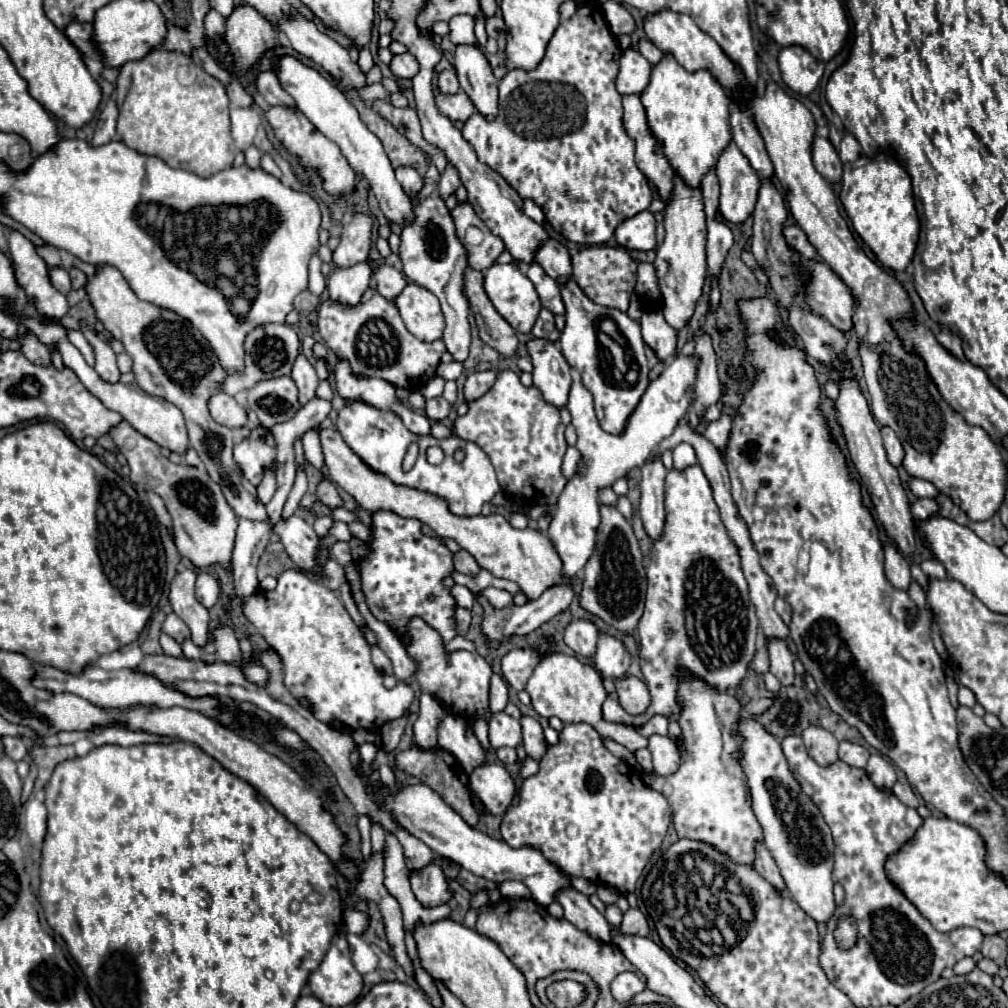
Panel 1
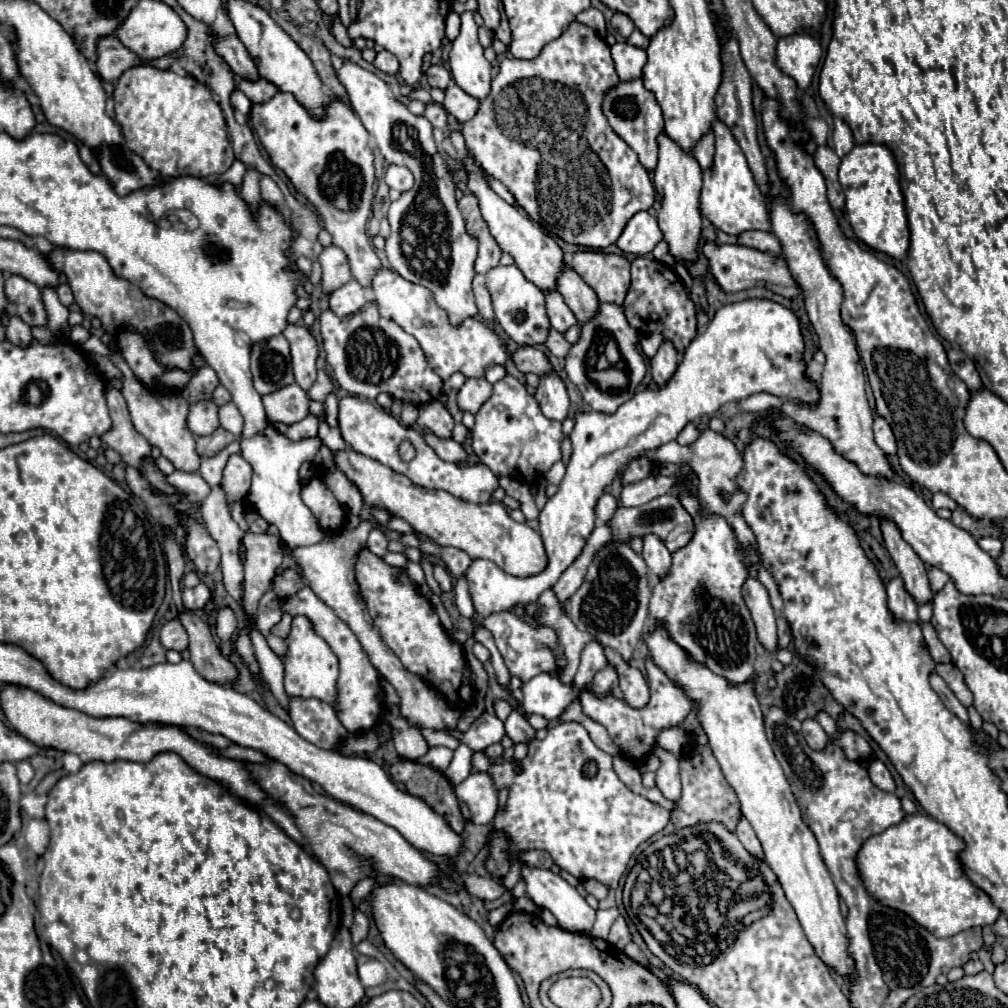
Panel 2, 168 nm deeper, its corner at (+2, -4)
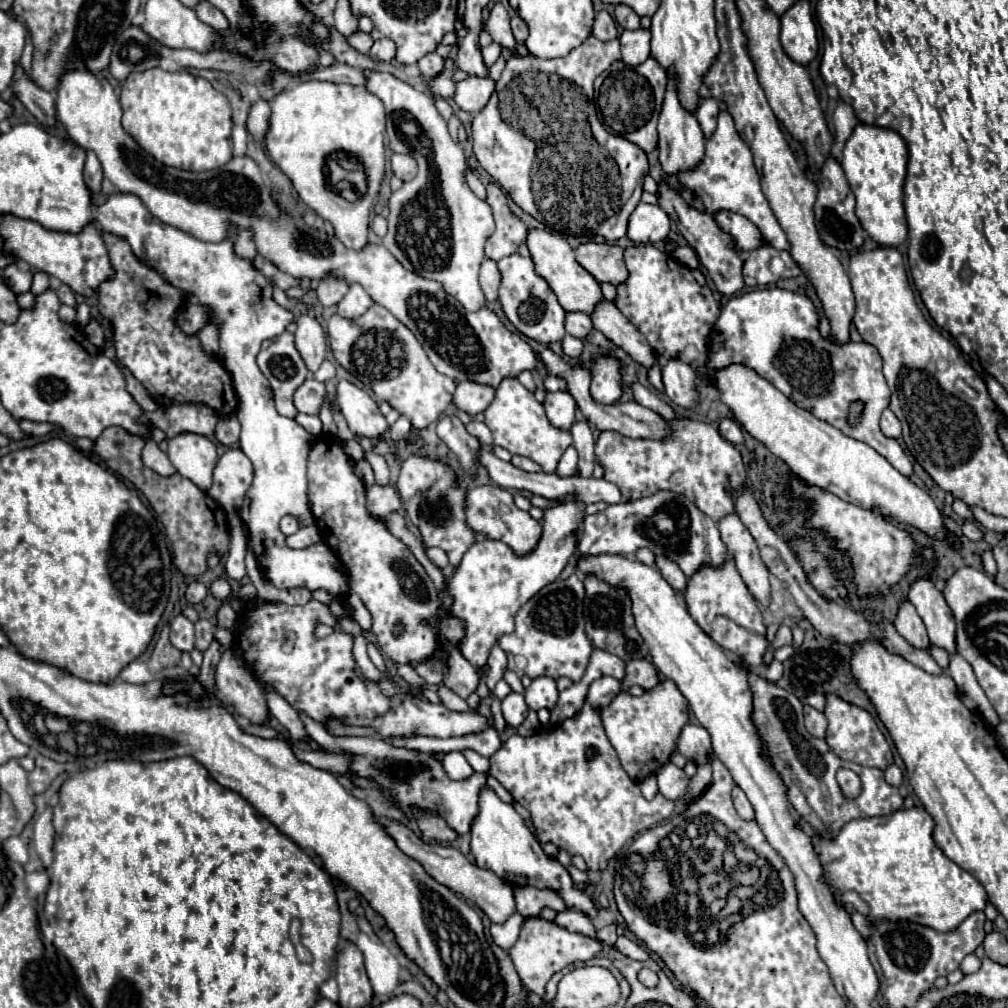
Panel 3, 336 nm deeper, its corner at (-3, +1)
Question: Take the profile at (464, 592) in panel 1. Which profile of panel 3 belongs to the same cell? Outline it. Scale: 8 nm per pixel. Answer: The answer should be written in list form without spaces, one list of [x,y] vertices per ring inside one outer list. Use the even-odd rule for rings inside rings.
[[[431,547],[431,549],[427,549],[427,557],[437,565],[437,567],[447,567],[449,565],[449,559],[447,559],[447,555],[445,555],[445,551],[441,551],[441,549],[437,549],[437,547]]]

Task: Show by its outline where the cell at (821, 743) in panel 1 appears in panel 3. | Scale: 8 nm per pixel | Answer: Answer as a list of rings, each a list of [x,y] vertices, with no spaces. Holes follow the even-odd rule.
[[[805,705],[805,727],[813,737],[825,737],[827,731],[827,719],[821,711]]]

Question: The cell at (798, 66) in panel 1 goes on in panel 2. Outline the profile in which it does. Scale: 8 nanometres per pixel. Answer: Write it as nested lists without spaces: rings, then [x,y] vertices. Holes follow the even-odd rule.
[[[804,30],[800,34],[778,38],[776,64],[784,74],[796,80],[798,88],[806,88],[820,62],[820,54],[822,48],[818,40],[808,30]]]

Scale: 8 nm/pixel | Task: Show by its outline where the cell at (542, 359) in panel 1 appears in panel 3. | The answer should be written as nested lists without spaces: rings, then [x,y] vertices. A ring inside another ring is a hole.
[[[555,391],[555,393],[547,393],[545,401],[545,411],[549,421],[559,427],[559,429],[569,429],[571,423],[575,421],[575,399],[567,393],[567,391]]]

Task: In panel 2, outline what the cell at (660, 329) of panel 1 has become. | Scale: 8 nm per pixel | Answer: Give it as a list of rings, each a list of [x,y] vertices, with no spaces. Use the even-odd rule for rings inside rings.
[[[664,342],[658,350],[658,354],[650,360],[650,372],[652,372],[652,380],[658,386],[664,386],[672,374],[678,368],[678,354],[676,348],[672,346],[672,342]]]

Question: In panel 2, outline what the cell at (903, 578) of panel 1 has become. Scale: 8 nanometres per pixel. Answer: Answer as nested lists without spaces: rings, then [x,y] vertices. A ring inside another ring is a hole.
[[[894,578],[888,584],[888,608],[896,620],[918,622],[918,604],[908,596],[900,578]]]

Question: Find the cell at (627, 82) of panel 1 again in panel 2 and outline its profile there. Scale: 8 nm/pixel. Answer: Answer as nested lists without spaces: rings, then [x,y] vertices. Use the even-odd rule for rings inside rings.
[[[616,42],[612,46],[612,58],[616,62],[616,72],[620,80],[634,80],[642,76],[646,50],[632,46],[628,42]]]

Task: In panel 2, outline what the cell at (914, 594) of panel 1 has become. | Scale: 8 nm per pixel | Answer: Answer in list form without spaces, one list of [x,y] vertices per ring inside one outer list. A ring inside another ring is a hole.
[[[924,624],[922,632],[924,632],[924,640],[926,640],[928,648],[930,648],[932,660],[934,660],[934,662],[950,662],[950,652],[948,652],[948,650],[944,648],[944,644],[938,640],[938,636],[936,636],[936,632],[934,632],[934,628],[932,628],[932,624]]]

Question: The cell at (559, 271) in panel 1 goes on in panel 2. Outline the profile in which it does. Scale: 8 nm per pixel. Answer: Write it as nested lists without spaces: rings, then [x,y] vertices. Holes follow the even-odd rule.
[[[570,266],[564,268],[564,272],[558,280],[558,292],[562,294],[564,302],[574,312],[574,316],[578,318],[580,324],[590,322],[600,310],[596,292]]]

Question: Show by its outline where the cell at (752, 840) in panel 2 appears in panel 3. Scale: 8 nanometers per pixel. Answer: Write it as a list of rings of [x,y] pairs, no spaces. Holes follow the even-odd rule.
[[[735,785],[733,787],[733,793],[731,793],[731,797],[733,797],[733,805],[735,805],[735,809],[737,809],[737,813],[741,815],[741,819],[745,819],[745,821],[751,821],[751,819],[755,819],[755,813],[753,813],[753,807],[751,807],[751,803],[749,803],[749,799],[745,797],[745,793]]]

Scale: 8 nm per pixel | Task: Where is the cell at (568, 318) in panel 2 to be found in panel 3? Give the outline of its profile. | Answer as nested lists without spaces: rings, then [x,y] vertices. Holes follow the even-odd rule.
[[[569,311],[565,315],[565,329],[567,329],[569,335],[579,337],[579,339],[585,339],[587,333],[593,329],[593,323],[591,323],[591,317],[589,315],[579,313],[579,311]]]

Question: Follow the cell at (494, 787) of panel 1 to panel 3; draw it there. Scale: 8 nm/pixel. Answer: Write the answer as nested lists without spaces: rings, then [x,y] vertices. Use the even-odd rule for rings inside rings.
[[[301,715],[301,721],[305,723],[305,731],[309,733],[309,737],[313,737],[325,751],[353,753],[355,761],[351,763],[351,771],[361,777],[373,777],[389,793],[397,793],[397,797],[399,797],[397,805],[403,811],[407,811],[407,807],[415,803],[421,809],[439,813],[449,823],[449,827],[453,827],[459,835],[469,833],[469,827],[471,827],[473,819],[477,817],[481,787],[487,785],[487,775],[473,773],[469,779],[453,781],[445,775],[443,765],[439,761],[435,761],[429,753],[399,749],[379,737],[331,737],[323,729],[323,725],[309,719],[309,715]]]

